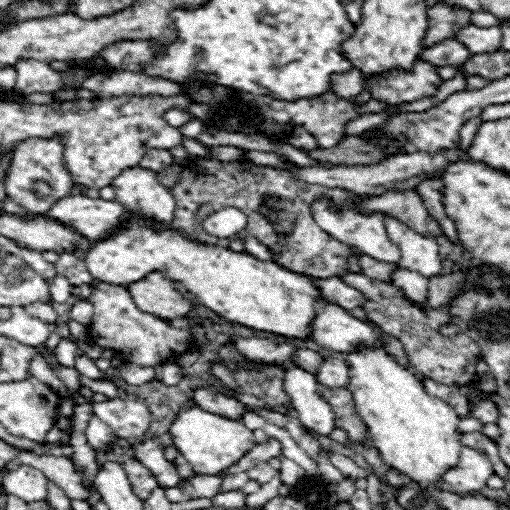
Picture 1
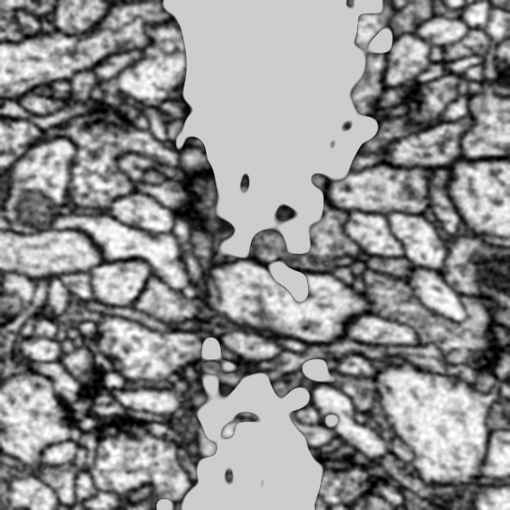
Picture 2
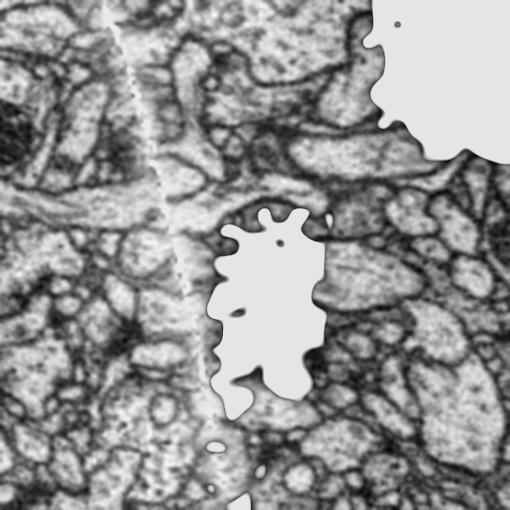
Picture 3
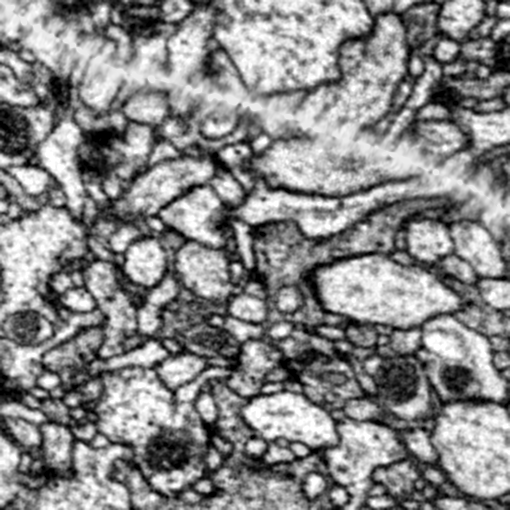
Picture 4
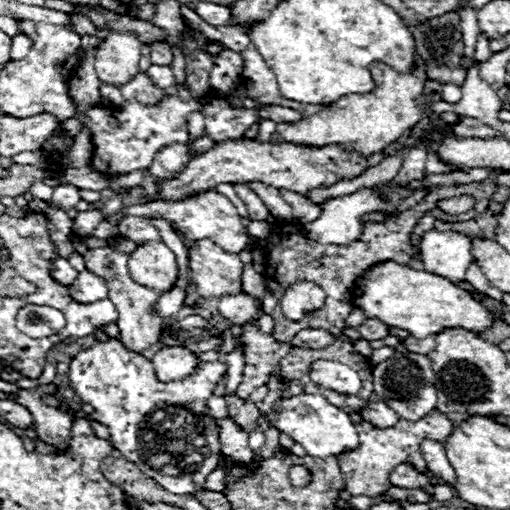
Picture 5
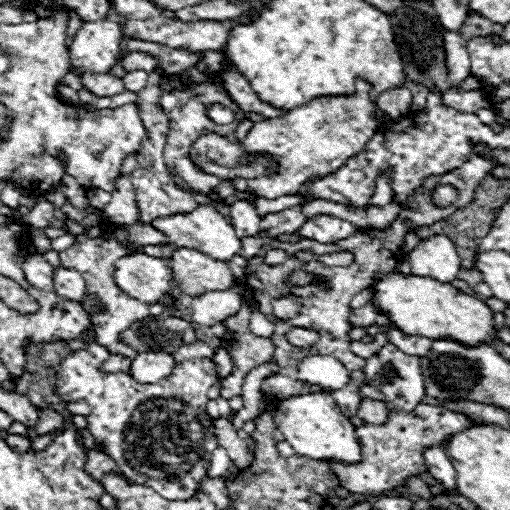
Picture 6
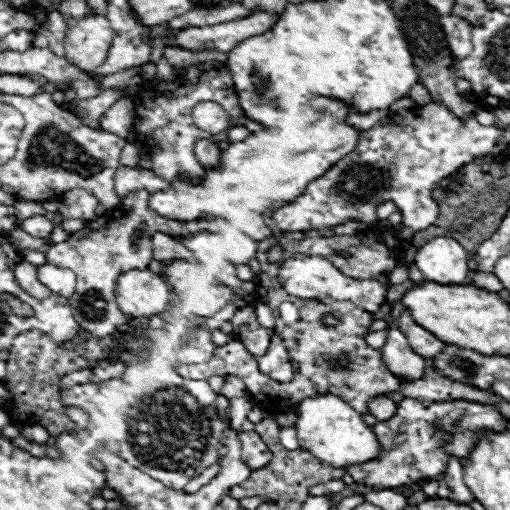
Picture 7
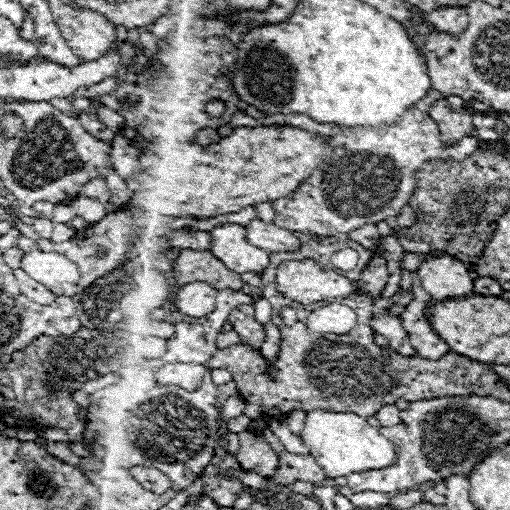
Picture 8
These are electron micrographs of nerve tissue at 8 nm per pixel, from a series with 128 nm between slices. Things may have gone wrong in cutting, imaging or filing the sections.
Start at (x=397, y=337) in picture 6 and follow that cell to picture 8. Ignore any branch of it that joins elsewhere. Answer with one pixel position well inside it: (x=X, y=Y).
(x=429, y=346)

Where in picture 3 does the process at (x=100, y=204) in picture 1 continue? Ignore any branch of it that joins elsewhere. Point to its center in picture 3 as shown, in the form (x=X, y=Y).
(x=200, y=215)

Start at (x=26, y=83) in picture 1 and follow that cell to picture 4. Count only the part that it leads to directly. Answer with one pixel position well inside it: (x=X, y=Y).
(x=58, y=153)

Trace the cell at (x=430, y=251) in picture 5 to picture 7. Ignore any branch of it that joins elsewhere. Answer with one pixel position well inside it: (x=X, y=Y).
(x=444, y=262)

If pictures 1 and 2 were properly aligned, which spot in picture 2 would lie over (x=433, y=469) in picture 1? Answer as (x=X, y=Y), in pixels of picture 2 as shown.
(x=451, y=449)

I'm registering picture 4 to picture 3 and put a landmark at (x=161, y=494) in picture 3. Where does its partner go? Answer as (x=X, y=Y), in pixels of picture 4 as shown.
(x=167, y=491)

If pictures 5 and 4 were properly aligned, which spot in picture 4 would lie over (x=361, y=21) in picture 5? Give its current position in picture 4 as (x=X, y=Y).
(x=329, y=15)

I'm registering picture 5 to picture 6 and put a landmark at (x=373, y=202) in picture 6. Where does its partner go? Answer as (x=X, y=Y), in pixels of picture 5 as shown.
(x=391, y=207)

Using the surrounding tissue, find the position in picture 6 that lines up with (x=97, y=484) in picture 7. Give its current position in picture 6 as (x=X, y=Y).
(x=94, y=491)

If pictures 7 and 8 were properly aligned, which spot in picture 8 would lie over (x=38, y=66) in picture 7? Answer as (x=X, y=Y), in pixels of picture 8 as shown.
(x=41, y=66)

